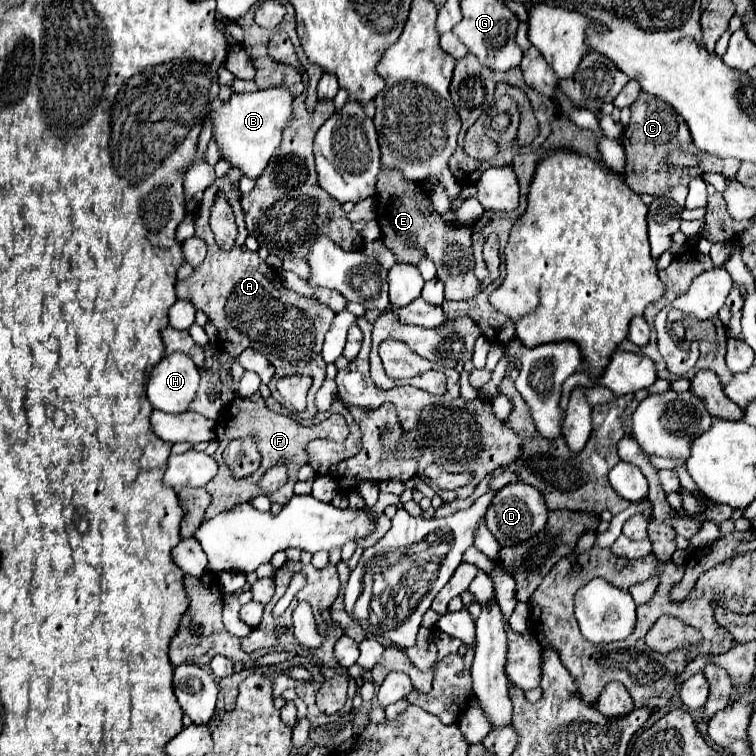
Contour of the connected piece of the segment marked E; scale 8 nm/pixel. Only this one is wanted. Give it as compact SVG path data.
M382 168L376 184L378 194L378 224L382 230L382 242L386 248L390 248L398 262L416 264L424 254L428 254L436 268L438 278L446 286L446 300L470 300L480 292L484 286L474 276L474 258L470 248L470 228L452 226L440 220L440 214L430 212L428 194L422 190L420 184L408 184L400 176L400 172L388 172L388 168Z

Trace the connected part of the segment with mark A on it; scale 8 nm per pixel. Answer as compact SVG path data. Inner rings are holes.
M228 176L216 178L214 184L206 188L200 208L196 212L196 236L208 240L208 256L198 268L194 268L192 276L176 284L176 294L180 300L190 300L196 310L202 310L210 318L210 322L216 324L220 332L218 344L232 358L236 358L240 352L244 352L250 346L250 348L260 350L272 362L272 366L276 368L276 374L274 374L274 382L270 382L270 390L272 390L272 396L284 404L282 396L274 390L274 384L278 378L286 374L308 374L314 378L314 382L324 382L326 362L322 360L320 350L322 350L324 334L330 328L330 322L334 318L334 312L328 306L320 304L318 300L302 298L294 292L284 290L278 272L274 272L272 268L266 268L264 260L258 254L242 250L248 230L244 224L240 198L242 198L242 192L238 184L232 184ZM218 190L226 192L236 214L238 236L234 248L228 252L216 246L214 234L208 224L210 208Z

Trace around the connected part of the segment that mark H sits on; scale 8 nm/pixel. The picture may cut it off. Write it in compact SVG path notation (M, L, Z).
M176 352L160 360L160 364L152 370L148 380L148 400L156 410L180 414L186 412L192 398L198 392L200 370L196 364Z

